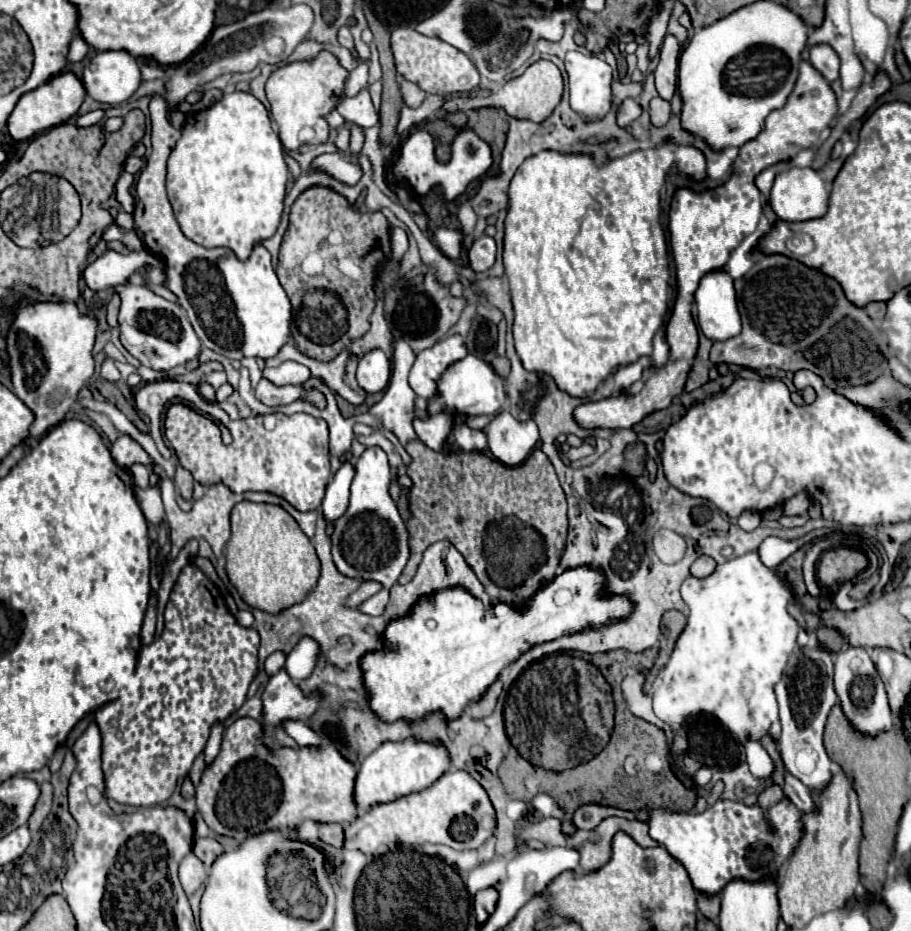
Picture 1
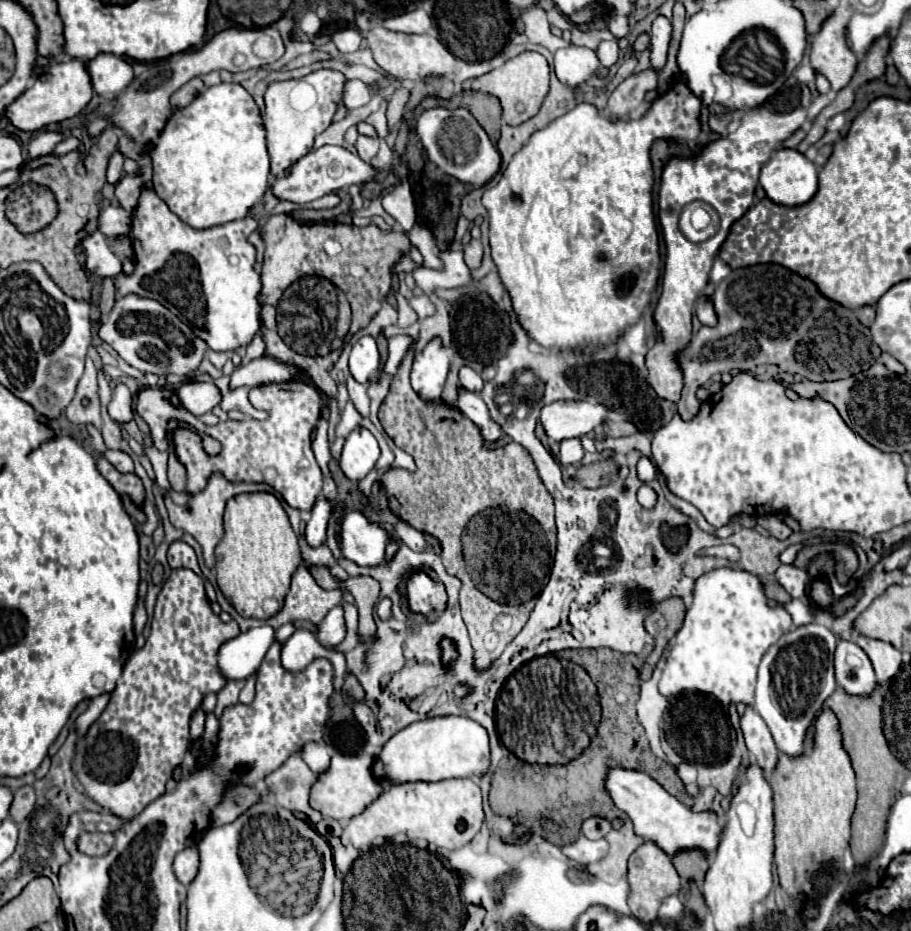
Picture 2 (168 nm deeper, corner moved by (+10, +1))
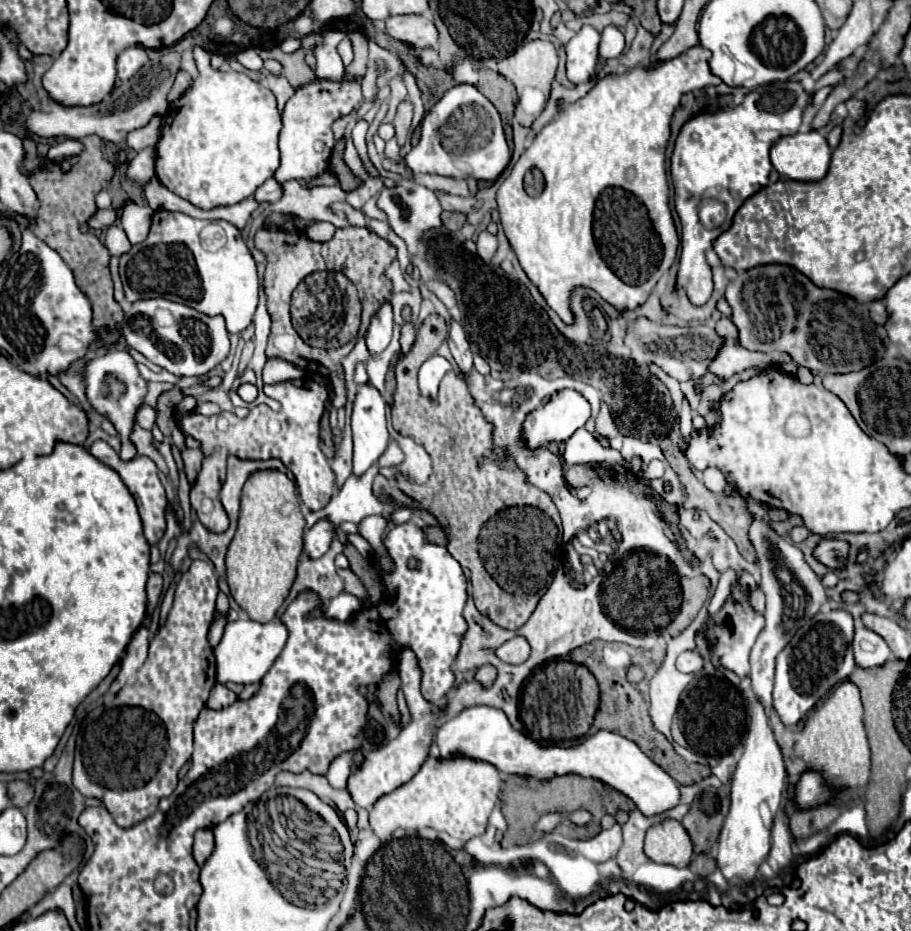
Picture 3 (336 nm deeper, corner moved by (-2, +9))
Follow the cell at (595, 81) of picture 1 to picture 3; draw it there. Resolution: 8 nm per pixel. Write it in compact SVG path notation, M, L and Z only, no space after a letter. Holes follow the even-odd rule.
M583 25L583 29L565 45L567 79L571 83L587 81L595 73L595 65L599 59L599 43L601 35L593 27Z

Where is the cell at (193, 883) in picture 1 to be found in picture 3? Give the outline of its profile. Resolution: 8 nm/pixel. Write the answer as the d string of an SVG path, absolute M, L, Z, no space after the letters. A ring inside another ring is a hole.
M201 829L195 833L195 843L193 843L193 859L201 867L207 857L213 853L213 833L209 829Z

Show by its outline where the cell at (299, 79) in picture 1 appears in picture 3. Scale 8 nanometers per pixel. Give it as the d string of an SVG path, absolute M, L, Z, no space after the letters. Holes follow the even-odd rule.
M343 77L341 81L315 79L307 85L301 85L283 109L283 129L279 135L281 165L275 173L279 183L289 179L313 179L323 173L329 165L329 157L335 145L331 123L339 117L349 115L361 103L361 85L355 79Z

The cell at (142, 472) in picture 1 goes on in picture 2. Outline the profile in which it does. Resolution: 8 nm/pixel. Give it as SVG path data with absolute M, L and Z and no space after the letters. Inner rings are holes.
M107 449L107 451L105 451L105 459L107 459L117 471L121 471L121 473L131 473L131 471L133 471L133 461L131 461L131 457L129 457L127 453L123 453L123 451L111 451L111 449Z

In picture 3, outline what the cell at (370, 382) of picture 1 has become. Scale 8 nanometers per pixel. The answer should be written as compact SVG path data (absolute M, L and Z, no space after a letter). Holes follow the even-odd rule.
M387 303L377 311L377 315L373 317L369 331L365 335L369 353L377 355L377 353L385 351L391 341L391 333L393 333L393 313L391 313L391 305Z

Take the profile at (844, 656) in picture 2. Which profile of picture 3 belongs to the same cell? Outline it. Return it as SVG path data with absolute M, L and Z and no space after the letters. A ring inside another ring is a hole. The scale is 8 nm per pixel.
M857 627L855 629L853 653L855 653L855 663L863 669L881 667L881 665L885 665L885 661L891 655L887 643L867 627Z

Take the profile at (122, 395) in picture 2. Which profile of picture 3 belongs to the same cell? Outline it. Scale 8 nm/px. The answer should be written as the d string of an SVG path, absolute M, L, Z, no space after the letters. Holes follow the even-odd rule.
M143 403L143 405L137 409L135 419L137 419L137 423L139 423L143 429L151 429L151 427L155 425L155 409Z

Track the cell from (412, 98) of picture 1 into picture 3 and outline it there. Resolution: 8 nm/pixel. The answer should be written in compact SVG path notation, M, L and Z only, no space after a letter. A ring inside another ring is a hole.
M403 101L399 107L397 107L397 115L395 115L395 137L399 141L399 145L403 145L407 141L407 135L409 135L409 127L411 127L411 117L413 117L413 105L411 101Z

